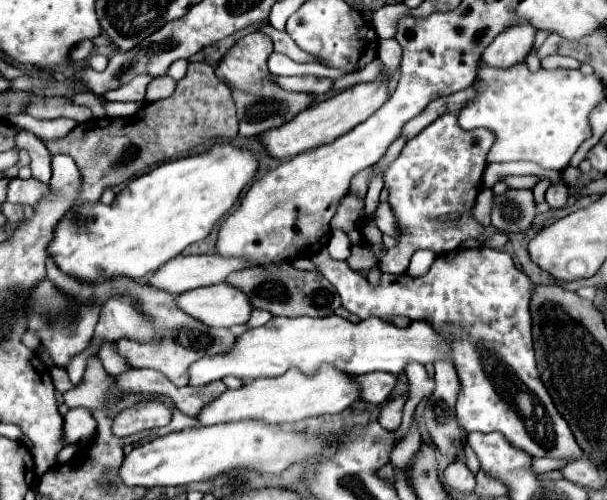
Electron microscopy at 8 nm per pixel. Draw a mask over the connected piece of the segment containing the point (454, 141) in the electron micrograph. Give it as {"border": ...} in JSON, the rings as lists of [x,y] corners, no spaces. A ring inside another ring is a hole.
{"border":[[[446,113],[404,145],[398,159],[384,173],[384,183],[390,189],[388,203],[392,205],[404,235],[398,237],[398,245],[388,249],[380,259],[378,267],[382,273],[400,275],[406,271],[414,251],[430,249],[440,255],[484,231],[484,227],[472,217],[470,209],[482,187],[486,153],[492,143],[494,135],[488,129],[466,131],[458,125],[456,113]],[[446,213],[458,213],[460,219],[448,223],[432,221]]]}

